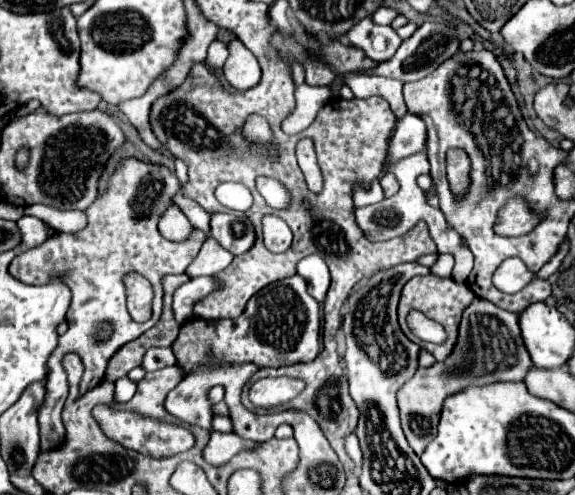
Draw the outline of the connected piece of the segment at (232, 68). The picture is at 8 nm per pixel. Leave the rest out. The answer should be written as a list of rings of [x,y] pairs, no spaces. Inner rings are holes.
[[[232,40],[228,50],[230,56],[222,70],[230,86],[234,86],[240,92],[254,88],[260,82],[260,64],[256,56],[240,40]]]

